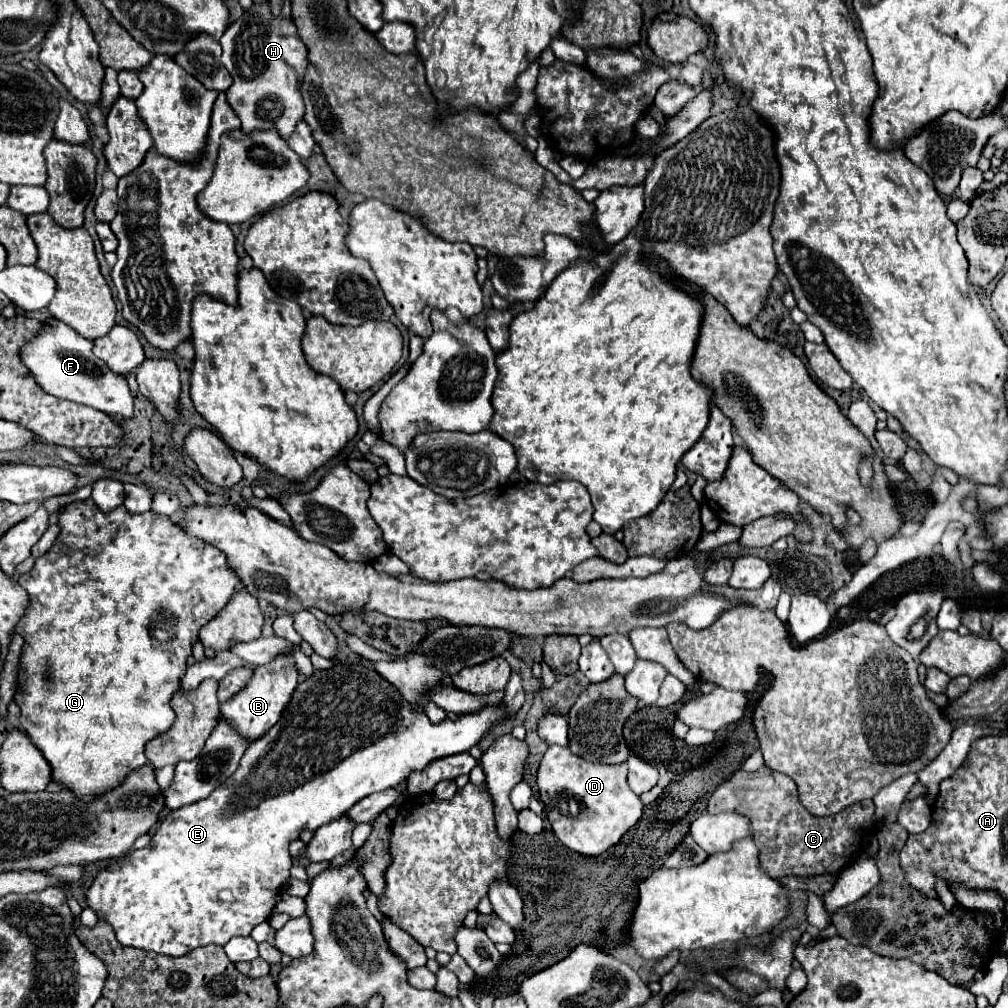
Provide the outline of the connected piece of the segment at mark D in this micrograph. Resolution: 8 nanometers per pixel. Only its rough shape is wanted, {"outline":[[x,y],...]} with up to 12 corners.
{"outline":[[545,751],[537,787],[557,839],[597,857],[643,813],[625,763]]}

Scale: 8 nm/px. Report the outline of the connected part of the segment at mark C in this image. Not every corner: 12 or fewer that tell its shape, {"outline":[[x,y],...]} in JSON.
{"outline":[[769,767],[735,771],[709,813],[747,815],[761,869],[837,875],[869,839],[871,799],[801,807]]}

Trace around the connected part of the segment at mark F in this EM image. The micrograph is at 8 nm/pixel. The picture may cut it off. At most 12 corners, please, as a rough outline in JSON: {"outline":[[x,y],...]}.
{"outline":[[47,319],[21,359],[51,395],[133,419],[123,375]]}

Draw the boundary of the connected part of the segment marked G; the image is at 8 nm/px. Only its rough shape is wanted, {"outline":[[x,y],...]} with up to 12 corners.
{"outline":[[67,505],[17,583],[17,729],[93,801],[173,725],[239,579]]}

